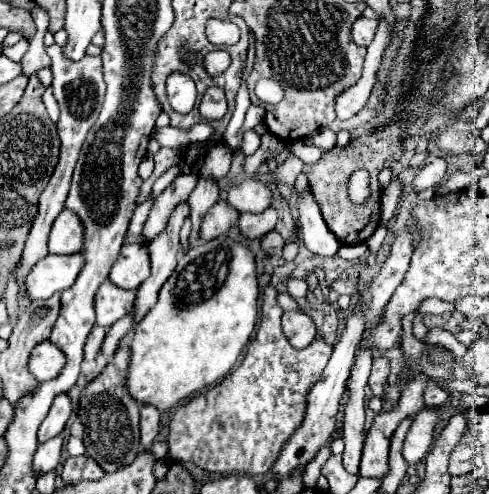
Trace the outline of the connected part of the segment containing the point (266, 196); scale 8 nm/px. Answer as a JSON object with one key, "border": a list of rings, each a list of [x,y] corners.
{"border":[[[250,177],[242,181],[240,185],[234,185],[228,189],[226,201],[236,207],[240,213],[260,213],[272,203],[272,191],[268,185],[258,181],[256,177]]]}

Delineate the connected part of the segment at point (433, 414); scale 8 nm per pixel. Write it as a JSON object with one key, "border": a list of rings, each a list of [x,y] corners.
{"border":[[[424,409],[416,415],[416,419],[406,435],[404,451],[402,451],[404,461],[408,465],[416,465],[428,455],[432,441],[434,441],[434,429],[438,425],[438,419],[440,419],[438,409]]]}

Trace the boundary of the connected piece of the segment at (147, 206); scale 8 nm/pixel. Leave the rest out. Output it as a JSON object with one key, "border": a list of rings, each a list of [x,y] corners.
{"border":[[[148,197],[144,203],[140,203],[140,205],[136,207],[136,211],[134,211],[134,215],[132,215],[132,221],[130,221],[128,237],[140,237],[140,229],[144,227],[144,221],[146,221],[152,205],[154,205],[154,199]]]}

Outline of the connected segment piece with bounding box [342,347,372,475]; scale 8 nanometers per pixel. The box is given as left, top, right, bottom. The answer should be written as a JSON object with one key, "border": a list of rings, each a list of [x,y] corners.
{"border":[[[358,347],[356,351],[356,367],[350,373],[348,383],[348,403],[344,409],[344,427],[342,427],[342,439],[344,439],[344,453],[342,463],[344,469],[352,475],[358,475],[358,463],[360,463],[360,449],[364,445],[364,387],[370,375],[372,367],[372,353],[364,353],[364,349]]]}

